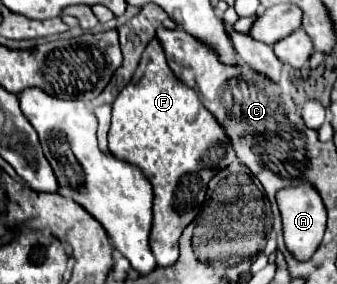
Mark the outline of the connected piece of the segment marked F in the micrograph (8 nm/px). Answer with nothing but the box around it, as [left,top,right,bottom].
[109,39,235,267]

